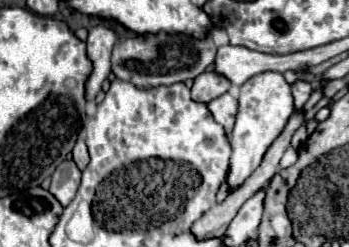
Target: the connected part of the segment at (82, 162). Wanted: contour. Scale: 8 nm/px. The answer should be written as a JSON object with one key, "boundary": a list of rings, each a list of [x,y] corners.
{"boundary":[[[79,137],[77,139],[77,143],[75,143],[75,147],[73,147],[73,161],[77,163],[77,167],[83,171],[85,167],[87,167],[87,163],[89,163],[89,153],[87,153],[87,145],[85,145],[85,141]]]}

